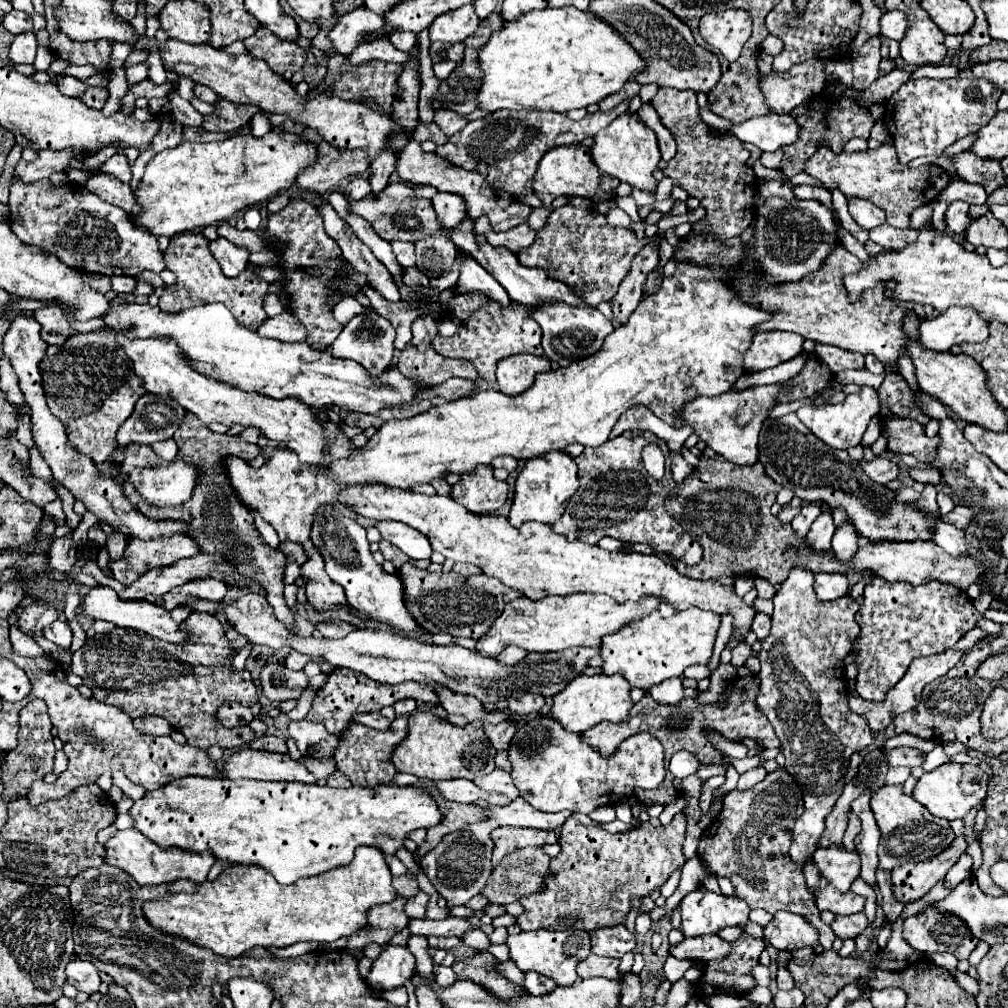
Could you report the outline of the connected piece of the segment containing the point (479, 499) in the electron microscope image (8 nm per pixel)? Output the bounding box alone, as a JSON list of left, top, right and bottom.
[452,468,508,514]

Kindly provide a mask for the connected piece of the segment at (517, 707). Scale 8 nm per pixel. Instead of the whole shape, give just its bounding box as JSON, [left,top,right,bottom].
[508,692,546,716]

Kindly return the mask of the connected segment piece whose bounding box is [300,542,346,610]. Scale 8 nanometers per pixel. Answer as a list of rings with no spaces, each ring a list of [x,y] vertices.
[[[312,542],[304,544],[306,556],[308,560],[300,566],[302,568],[302,576],[306,582],[306,596],[308,602],[316,608],[316,610],[328,610],[334,608],[338,604],[346,604],[342,586],[336,584],[324,570],[324,558],[320,556],[320,552],[314,548]]]

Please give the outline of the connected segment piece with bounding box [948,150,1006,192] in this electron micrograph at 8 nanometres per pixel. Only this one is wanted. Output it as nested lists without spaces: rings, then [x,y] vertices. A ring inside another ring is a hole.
[[[964,150],[964,152],[952,154],[948,158],[952,160],[960,178],[964,178],[966,182],[982,184],[986,192],[994,192],[996,188],[1006,184],[1006,176],[1004,176],[998,160],[980,158],[972,150]]]

